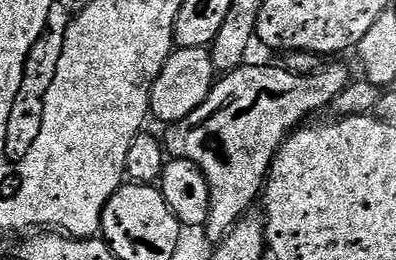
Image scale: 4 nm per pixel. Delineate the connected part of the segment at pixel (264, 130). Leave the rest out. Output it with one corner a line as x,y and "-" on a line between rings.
245,64
236,70
227,71
213,85
210,96
190,112
181,122
171,123
167,127
166,150
172,158
185,158
194,164
206,176
210,184
210,204
213,211
220,214
220,232
214,228
208,230
209,240
214,244
219,243
222,235
228,234
240,218
252,210
251,206
257,205
262,191
266,185
269,170
277,152
283,146
285,137
297,129
315,110
331,107
332,101
350,83
348,70
344,66
332,66
321,69
309,76
295,74
284,69
283,65
276,66
251,66

